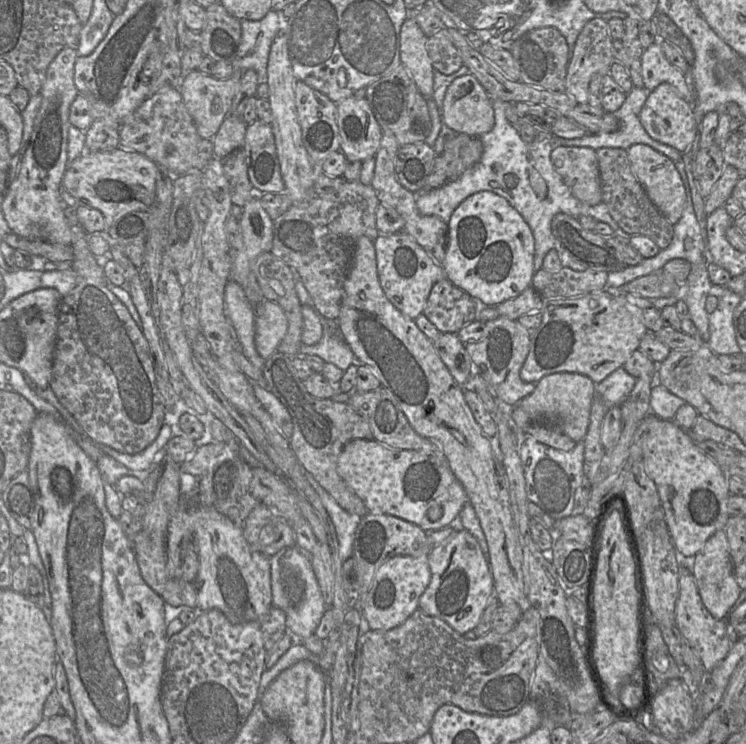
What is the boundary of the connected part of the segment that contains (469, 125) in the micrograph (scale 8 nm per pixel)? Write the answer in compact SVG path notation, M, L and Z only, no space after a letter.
M472 74L460 76L446 90L442 121L456 133L480 137L495 124L491 96Z

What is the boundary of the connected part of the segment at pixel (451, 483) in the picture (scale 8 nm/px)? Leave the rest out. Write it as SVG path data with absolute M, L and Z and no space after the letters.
M374 438L348 442L338 457L337 472L362 499L370 513L396 516L418 525L426 532L455 525L463 506L468 502L464 487L453 474L446 459L421 451L392 449Z

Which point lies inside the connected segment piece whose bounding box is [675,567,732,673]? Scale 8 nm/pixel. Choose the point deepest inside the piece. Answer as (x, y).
(707, 636)

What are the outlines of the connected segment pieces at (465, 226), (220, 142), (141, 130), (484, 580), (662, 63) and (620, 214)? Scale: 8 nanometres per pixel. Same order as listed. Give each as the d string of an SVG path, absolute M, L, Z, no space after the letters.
M490 191L477 192L454 210L447 224L448 245L441 265L446 278L476 302L496 306L532 285L534 236L524 218L505 198Z
M229 114L212 139L214 158L222 160L233 151L243 148L246 127L241 117Z
M169 87L144 100L122 121L119 147L143 154L175 175L182 175L195 169L192 164L201 139L179 89Z
M462 527L431 549L427 557L431 580L419 598L419 609L429 616L443 620L456 632L464 635L478 625L494 591L490 563L477 539Z
M659 43L645 49L640 60L643 87L652 91L666 82L674 86L687 102L694 101L694 91L689 77L666 59Z
M600 148L596 150L596 154L601 180L602 203L607 206L612 218L627 234L631 236L647 236L652 239L661 250L667 248L673 239L673 225L659 212L659 210L648 197L643 186L633 174L627 156L627 150L620 148Z

